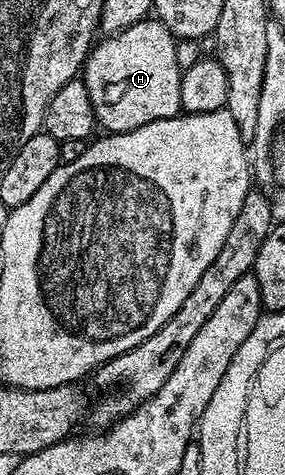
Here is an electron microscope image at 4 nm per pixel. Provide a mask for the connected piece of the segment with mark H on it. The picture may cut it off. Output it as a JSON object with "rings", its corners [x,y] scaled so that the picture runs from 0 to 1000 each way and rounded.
{"rings":[[[519,38],[439,63],[379,74],[337,91],[305,112],[305,133],[284,145],[298,189],[312,189],[312,215],[326,215],[333,248],[351,272],[393,278],[481,274],[523,257],[607,248],[635,236],[635,145],[614,112],[618,78],[604,76],[551,38]]]}

